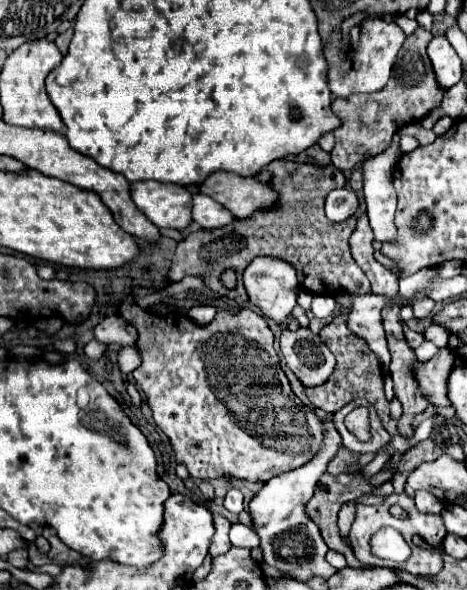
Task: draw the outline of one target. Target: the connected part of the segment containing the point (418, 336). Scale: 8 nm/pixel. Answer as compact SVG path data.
M404 322L402 327L406 342L411 348L416 349L423 342L424 336L422 333L411 330Z

